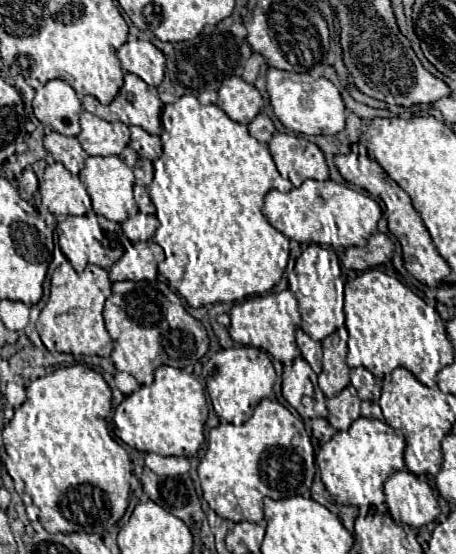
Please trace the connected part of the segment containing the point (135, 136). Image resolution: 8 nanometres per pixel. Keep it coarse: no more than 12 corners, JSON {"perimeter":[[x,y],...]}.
{"perimeter":[[131,129],[131,147],[145,159],[161,155],[159,135]]}

